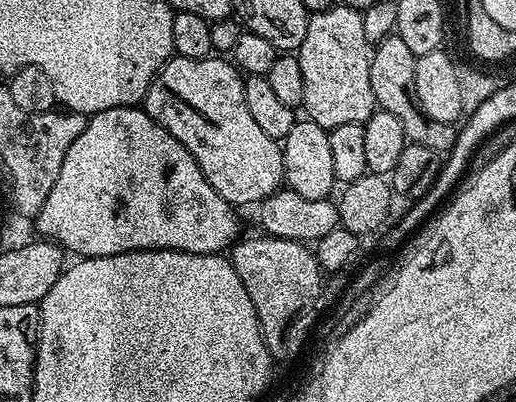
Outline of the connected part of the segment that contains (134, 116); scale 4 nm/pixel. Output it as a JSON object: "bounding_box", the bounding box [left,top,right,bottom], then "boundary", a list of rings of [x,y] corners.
{"bounding_box":[34,106,241,258],"boundary":[[[119,106],[118,108],[106,108],[102,112],[91,115],[85,121],[82,128],[82,136],[70,144],[70,152],[66,152],[66,160],[62,160],[62,172],[58,172],[58,180],[54,180],[54,188],[50,188],[50,196],[46,196],[46,204],[42,204],[39,214],[35,215],[34,222],[40,229],[41,239],[54,242],[65,251],[73,250],[80,258],[101,258],[102,256],[114,256],[115,254],[129,254],[135,250],[181,250],[191,254],[219,254],[227,251],[232,243],[237,241],[241,233],[240,222],[236,219],[237,211],[232,203],[227,202],[202,176],[194,156],[166,132],[166,128],[159,126],[154,119],[142,108],[136,106]]]}

